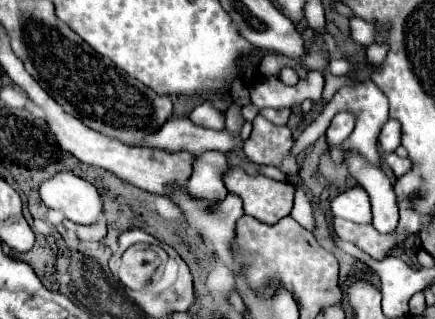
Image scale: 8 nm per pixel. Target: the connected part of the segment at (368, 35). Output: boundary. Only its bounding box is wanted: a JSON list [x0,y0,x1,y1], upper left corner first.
[350,18,374,46]

